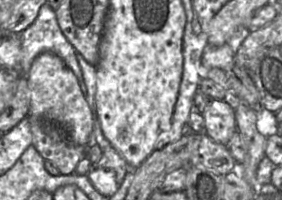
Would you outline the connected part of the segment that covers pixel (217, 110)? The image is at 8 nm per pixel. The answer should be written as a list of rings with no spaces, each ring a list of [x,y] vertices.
[[[211,99],[202,116],[205,121],[205,133],[216,143],[226,146],[237,132],[235,112],[230,102]]]

